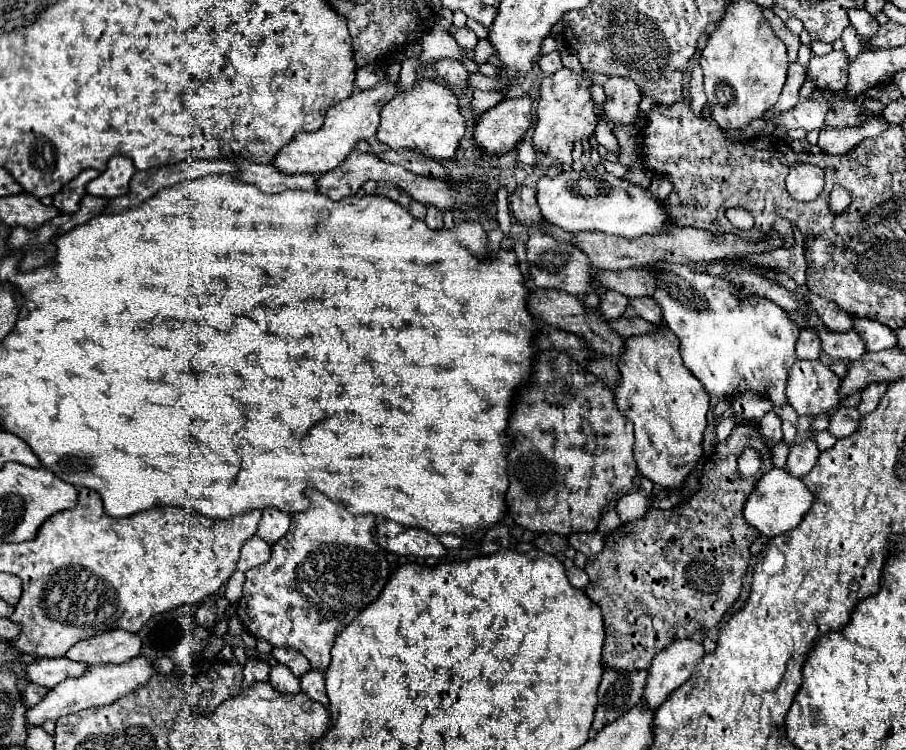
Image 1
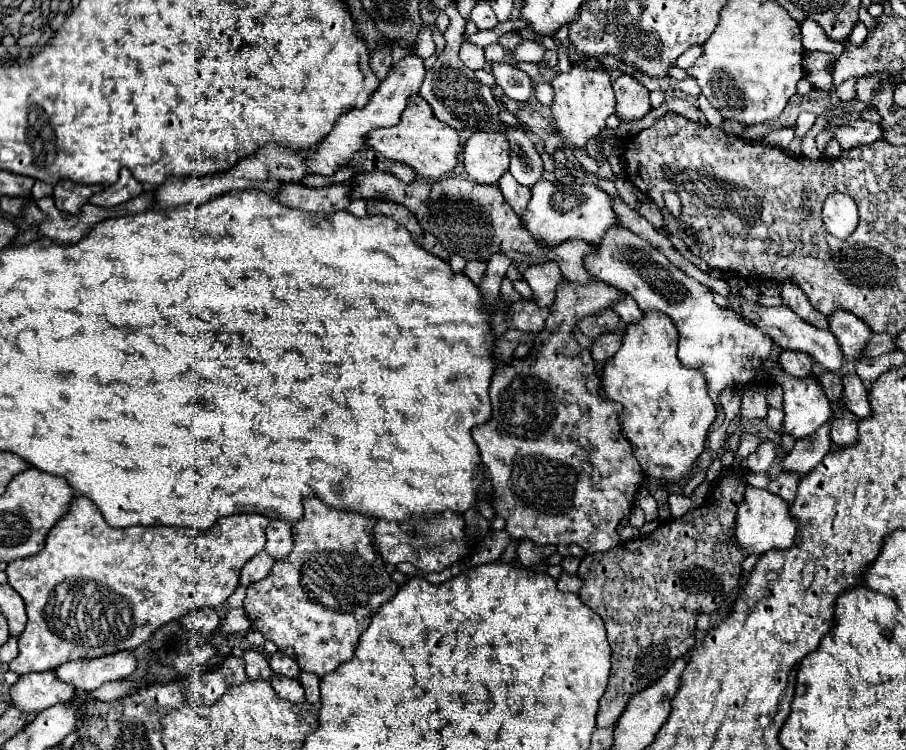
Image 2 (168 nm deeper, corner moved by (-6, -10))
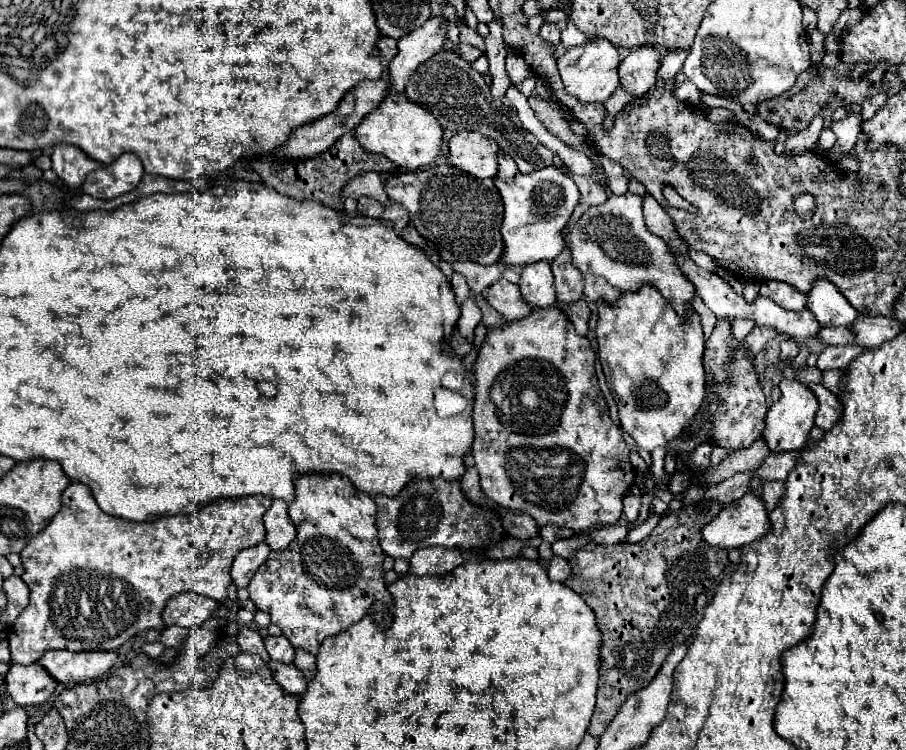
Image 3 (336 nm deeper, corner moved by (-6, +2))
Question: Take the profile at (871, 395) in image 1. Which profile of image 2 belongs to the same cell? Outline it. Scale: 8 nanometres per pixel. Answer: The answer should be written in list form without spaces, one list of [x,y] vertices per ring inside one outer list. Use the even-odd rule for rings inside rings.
[[[842,375],[842,401],[844,405],[860,419],[870,415],[870,405],[868,405],[868,391],[862,385],[862,381],[856,375]]]

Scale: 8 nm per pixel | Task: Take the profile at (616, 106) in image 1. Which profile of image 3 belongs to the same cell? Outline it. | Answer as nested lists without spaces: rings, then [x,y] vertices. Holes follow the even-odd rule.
[[[654,45],[636,47],[630,51],[626,59],[618,65],[620,75],[620,87],[630,97],[644,97],[648,89],[656,83],[656,71],[660,67],[658,63],[658,49]]]

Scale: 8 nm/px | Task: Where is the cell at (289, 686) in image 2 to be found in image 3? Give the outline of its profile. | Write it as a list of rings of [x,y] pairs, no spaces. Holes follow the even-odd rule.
[[[268,661],[268,667],[276,679],[276,683],[286,689],[292,695],[302,695],[308,687],[308,683],[304,681],[304,675],[296,669],[296,665],[284,665],[278,661]]]

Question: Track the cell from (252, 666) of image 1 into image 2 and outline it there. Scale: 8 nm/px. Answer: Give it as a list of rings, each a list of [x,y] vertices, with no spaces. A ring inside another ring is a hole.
[[[248,649],[248,651],[244,651],[242,659],[246,661],[246,675],[248,677],[270,681],[272,669],[268,667],[268,661],[262,657],[262,653],[258,653],[256,649]]]

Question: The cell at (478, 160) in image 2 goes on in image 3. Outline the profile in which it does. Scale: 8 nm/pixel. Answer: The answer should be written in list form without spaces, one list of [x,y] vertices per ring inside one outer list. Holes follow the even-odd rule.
[[[460,131],[450,139],[450,163],[466,173],[486,179],[498,173],[498,143],[476,131]]]

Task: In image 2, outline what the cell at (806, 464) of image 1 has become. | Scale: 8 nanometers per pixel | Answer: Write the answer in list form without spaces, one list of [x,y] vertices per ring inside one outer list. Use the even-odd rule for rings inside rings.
[[[780,473],[776,479],[770,481],[768,491],[774,493],[774,495],[778,495],[778,497],[782,497],[782,499],[788,501],[788,503],[792,503],[794,497],[796,497],[798,481],[800,481],[800,477],[792,475],[792,473]]]

